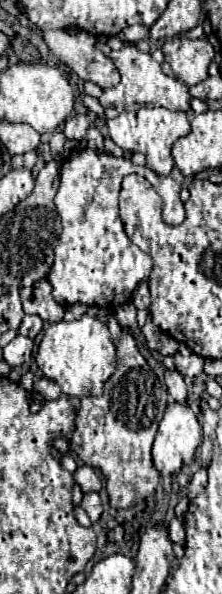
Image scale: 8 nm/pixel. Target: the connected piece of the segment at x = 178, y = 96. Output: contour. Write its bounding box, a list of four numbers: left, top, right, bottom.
[99,46,191,112]

